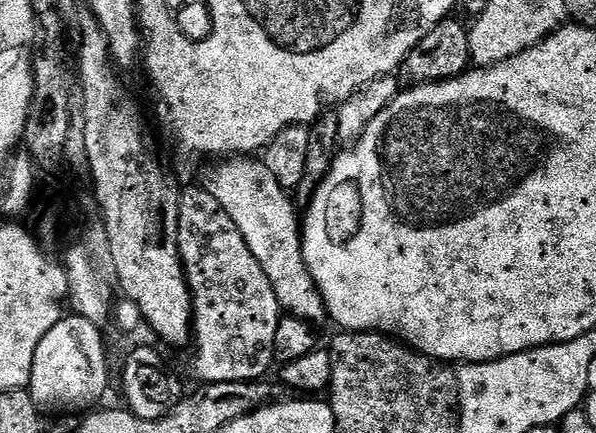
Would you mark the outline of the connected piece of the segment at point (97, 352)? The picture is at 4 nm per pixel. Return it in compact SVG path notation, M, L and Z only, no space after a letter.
M72 313L60 319L58 325L54 325L54 329L50 329L46 337L42 337L38 345L38 353L34 353L30 384L32 396L41 412L80 411L79 413L84 413L99 404L96 402L108 391L108 347L104 344L104 336L106 335L103 330L95 327L90 321L84 320L82 316Z

